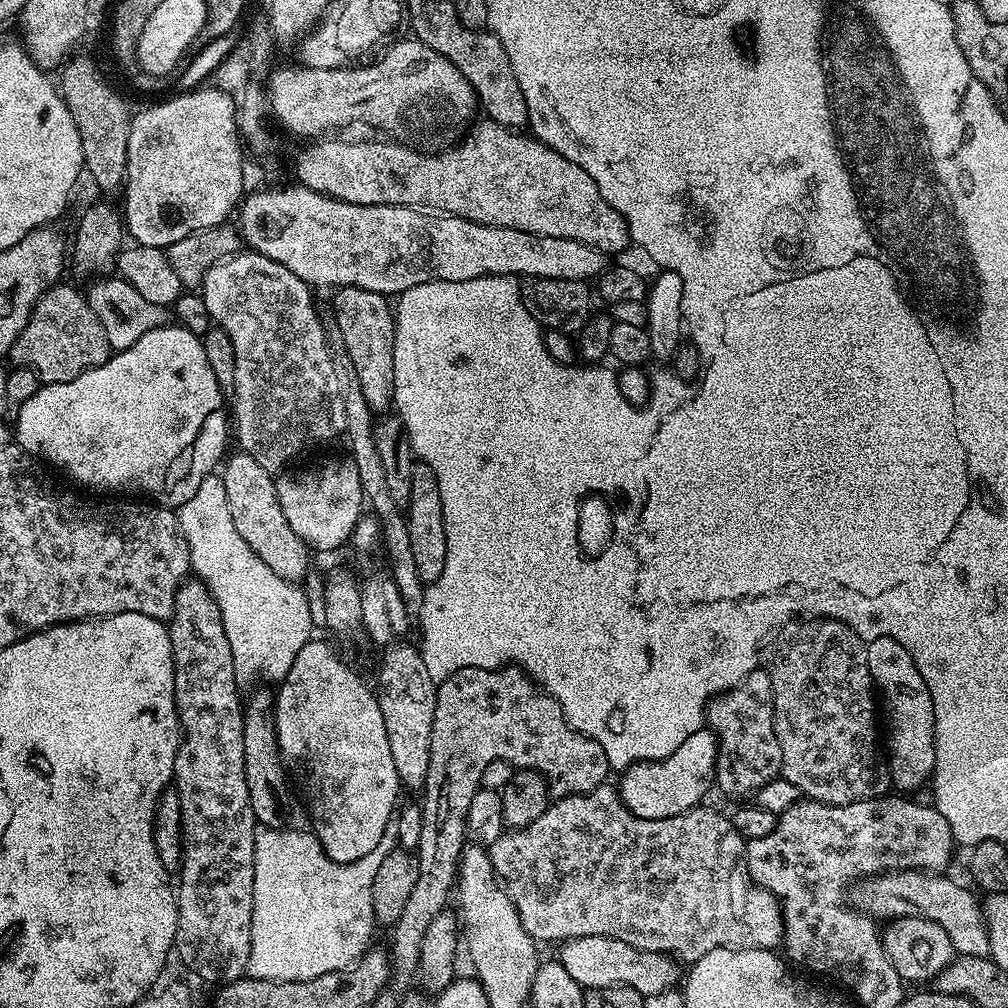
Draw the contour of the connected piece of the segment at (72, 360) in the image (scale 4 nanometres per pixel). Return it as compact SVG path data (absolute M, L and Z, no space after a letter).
M57 282L44 293L43 298L36 303L32 316L28 320L28 325L22 330L22 334L16 339L10 356L16 359L15 363L20 366L30 365L37 376L40 377L44 384L61 384L70 382L82 374L86 374L91 368L102 366L108 361L110 347L108 344L106 331L103 329L102 322L90 308L85 293L83 291L71 288L65 282Z

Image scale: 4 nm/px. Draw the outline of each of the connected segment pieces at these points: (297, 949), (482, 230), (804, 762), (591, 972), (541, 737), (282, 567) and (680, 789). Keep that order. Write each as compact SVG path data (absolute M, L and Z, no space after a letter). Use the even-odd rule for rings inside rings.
M395 823L386 826L382 834L382 842L374 846L366 858L355 860L353 864L336 864L324 853L324 848L320 841L316 839L311 831L288 832L289 830L273 830L263 826L256 829L256 841L254 842L254 870L252 871L252 941L250 942L250 956L248 958L247 975L254 980L313 980L322 974L337 972L343 968L351 968L365 952L368 951L372 940L372 928L377 927L374 914L368 916L368 897L372 895L372 887L368 885L368 880L374 882L374 874L378 874L378 866L397 847Z
M328 196L328 206L314 206L314 200L312 200L312 218L314 218L314 226L312 226L310 230L254 230L254 228L248 228L248 226L252 226L252 224L250 224L248 220L244 220L244 232L248 232L248 240L252 240L248 248L251 248L254 244L256 244L255 248L252 250L254 252L257 252L260 248L264 248L264 254L268 252L266 258L272 259L276 256L273 261L278 262L282 266L286 266L286 270L290 270L295 274L303 284L309 286L317 286L316 284L351 286L353 288L365 288L366 290L374 290L375 292L383 292L385 294L409 292L414 286L425 284L431 280L469 280L470 278L478 278L479 276L506 276L509 278L541 276L541 281L544 282L549 280L582 280L585 282L592 282L595 281L606 268L606 262L604 262L604 260L606 260L605 253L594 246L590 246L586 242L578 242L574 238L550 238L549 236L530 234L526 230L486 226L485 224L479 224L478 222L467 220L461 216L429 214L427 211L418 208L410 208L402 204L351 204L350 202L335 200L333 196Z
M797 618L789 623L781 624L779 628L775 629L774 635L763 645L762 648L762 668L768 673L770 678L770 686L772 687L772 697L774 698L774 730L778 734L778 750L782 750L782 762L780 763L780 776L785 780L794 782L794 786L798 786L798 790L809 800L817 800L823 804L853 804L859 800L874 800L878 796L885 795L886 788L884 788L884 780L886 784L886 764L880 761L880 752L882 756L882 748L876 745L876 708L878 712L878 700L874 695L874 685L872 683L872 675L870 674L870 666L868 665L868 649L866 642L859 634L853 630L843 620L835 618Z
M574 936L559 945L558 963L578 982L580 987L605 988L630 986L644 997L671 992L681 983L682 968L671 955L663 952L638 950L618 938L609 936ZM680 968L681 972L680 972Z
M519 667L463 668L439 681L434 722L430 730L430 766L422 789L424 821L420 824L418 878L406 901L406 910L402 910L402 918L398 918L391 929L390 956L397 969L408 968L411 964L413 967L414 962L419 961L422 938L426 938L430 922L434 922L434 918L438 918L438 914L449 907L448 895L451 892L453 895L457 887L460 853L464 851L466 843L468 807L480 788L482 770L486 770L486 766L490 766L490 762L495 760L504 760L516 770L539 772L548 782L549 793L556 798L581 796L593 792L595 788L605 787L607 780L604 779L610 775L606 750L602 750L602 746L598 746L598 742L594 742L589 736L572 729L559 702L541 690L536 681Z
M237 451L235 455L223 465L222 479L226 486L230 518L234 518L238 534L242 534L246 546L250 546L250 550L254 550L254 554L258 554L258 558L278 574L278 578L300 582L308 572L310 549L298 534L294 534L294 530L290 530L290 522L286 522L286 514L282 514L273 473L258 466L258 462L244 452Z
M705 726L690 734L674 754L670 754L661 760L643 760L623 769L624 776L618 783L620 801L628 807L630 814L647 820L661 820L662 818L674 818L683 812L689 812L691 808L697 807L707 797L714 784L716 775L716 735L712 729Z

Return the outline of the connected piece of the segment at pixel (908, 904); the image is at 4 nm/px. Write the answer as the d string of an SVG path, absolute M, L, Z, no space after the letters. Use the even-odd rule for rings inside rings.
M900 871L881 873L857 883L850 892L851 903L875 919L920 919L933 921L948 934L957 955L987 957L989 936L978 900L962 885L941 873Z

